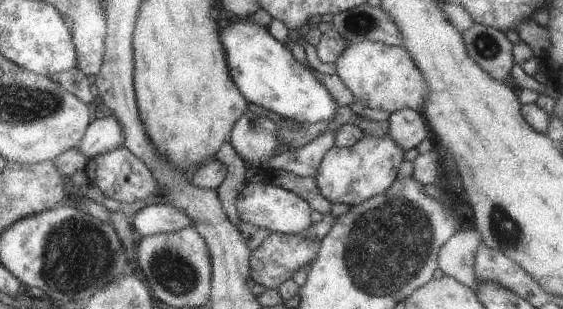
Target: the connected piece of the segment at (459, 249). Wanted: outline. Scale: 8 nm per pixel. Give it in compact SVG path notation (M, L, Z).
M459 228L440 246L436 254L436 268L474 292L474 254L481 243L477 231Z

